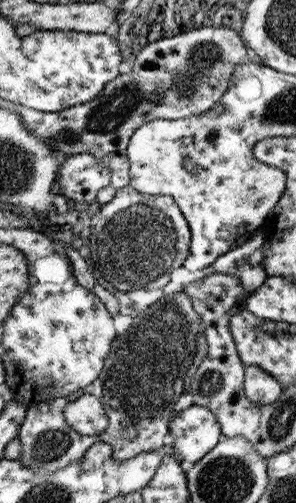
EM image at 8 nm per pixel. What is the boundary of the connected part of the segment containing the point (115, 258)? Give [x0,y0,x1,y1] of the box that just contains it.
[89,185,191,292]

